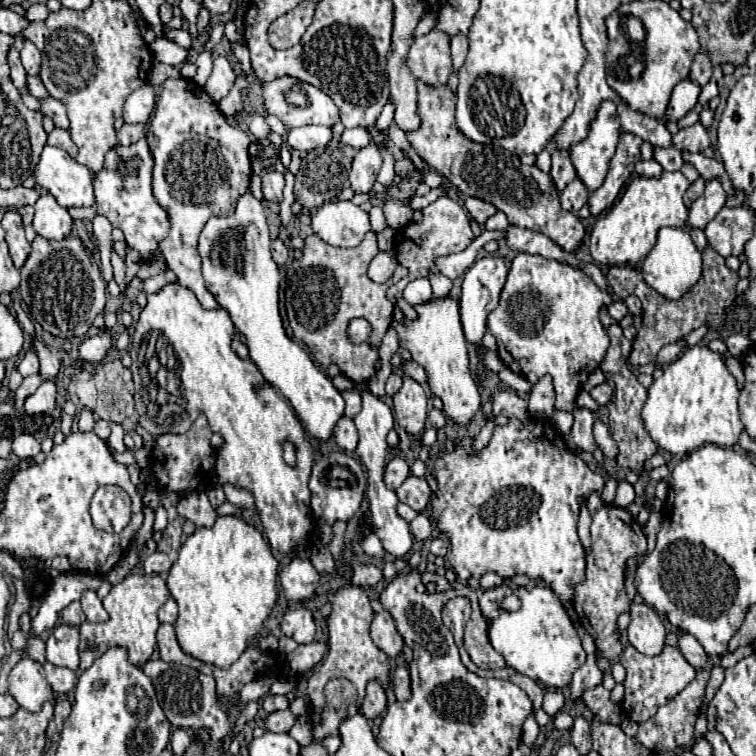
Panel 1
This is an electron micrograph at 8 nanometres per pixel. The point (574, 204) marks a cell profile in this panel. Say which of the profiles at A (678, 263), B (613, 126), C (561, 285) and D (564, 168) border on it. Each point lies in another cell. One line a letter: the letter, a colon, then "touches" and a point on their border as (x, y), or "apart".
A: apart
B: touches (584, 184)
C: apart
D: touches (568, 183)

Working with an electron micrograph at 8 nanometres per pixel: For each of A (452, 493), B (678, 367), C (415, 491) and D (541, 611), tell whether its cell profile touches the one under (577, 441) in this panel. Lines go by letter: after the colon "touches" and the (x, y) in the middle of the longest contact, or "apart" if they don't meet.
A: touches (566, 443)
B: apart
C: apart
D: apart

